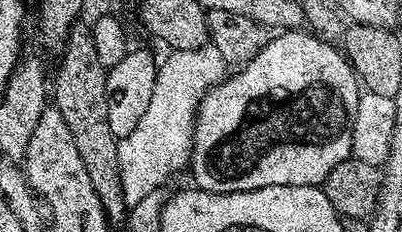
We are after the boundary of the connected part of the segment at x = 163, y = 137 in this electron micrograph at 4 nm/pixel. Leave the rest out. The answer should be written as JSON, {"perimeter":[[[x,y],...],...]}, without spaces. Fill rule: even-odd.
{"perimeter":[[[209,43],[202,49],[177,49],[166,55],[168,57],[164,61],[162,58],[158,62],[153,99],[149,99],[145,115],[137,119],[137,127],[133,127],[129,135],[118,138],[117,163],[121,179],[127,183],[135,177],[135,185],[127,183],[123,187],[123,194],[129,203],[144,199],[154,189],[163,189],[174,173],[182,169],[184,172],[188,168],[195,134],[195,114],[199,112],[203,96],[229,73],[225,59],[221,59],[221,51]]]}

